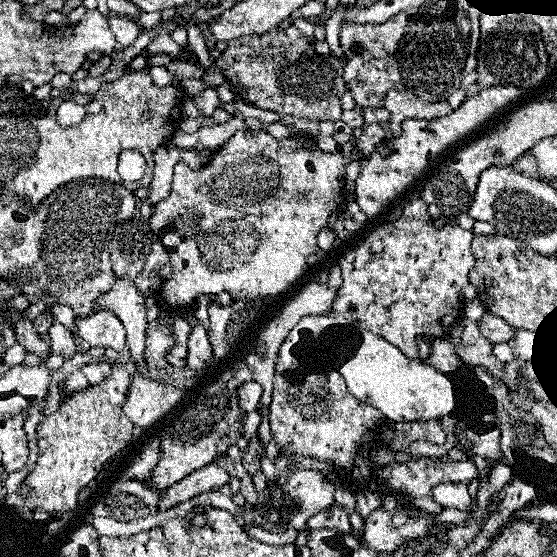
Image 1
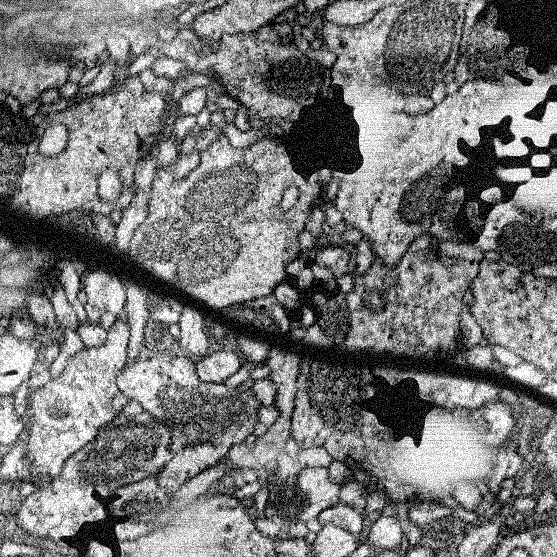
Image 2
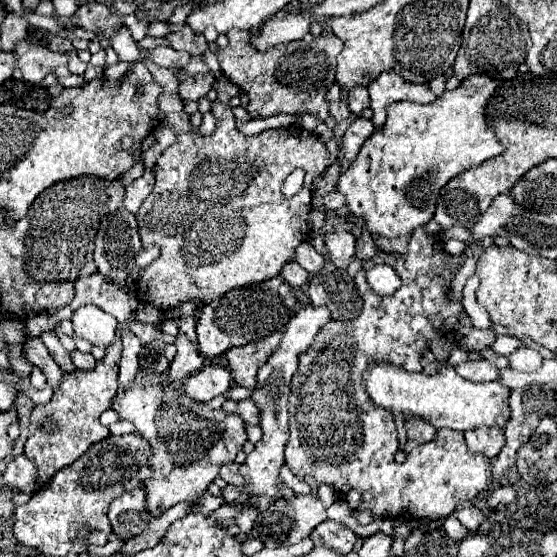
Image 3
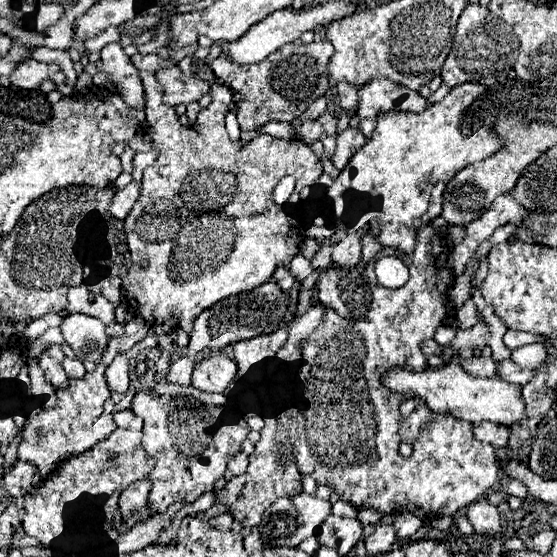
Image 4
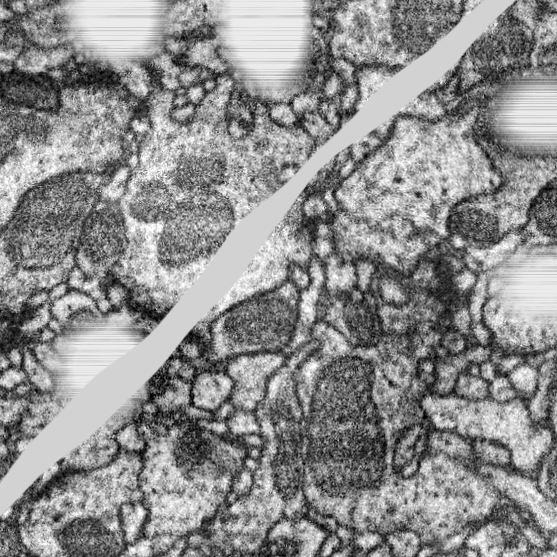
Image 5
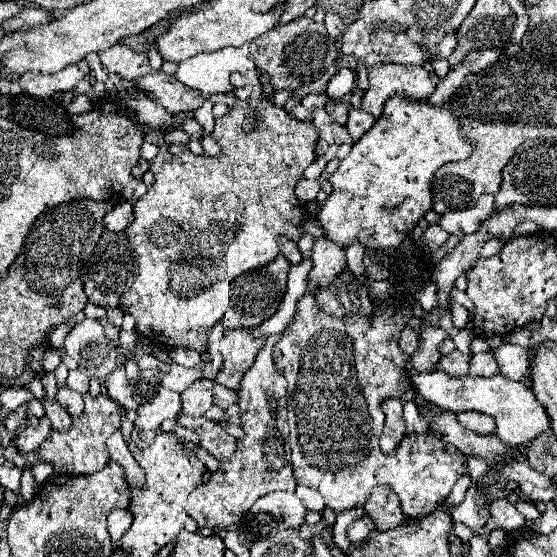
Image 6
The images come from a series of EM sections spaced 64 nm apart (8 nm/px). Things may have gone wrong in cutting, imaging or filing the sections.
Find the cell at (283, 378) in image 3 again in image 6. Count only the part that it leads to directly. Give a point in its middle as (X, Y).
(262, 465)

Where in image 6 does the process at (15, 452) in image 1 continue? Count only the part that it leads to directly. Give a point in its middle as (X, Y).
(10, 476)

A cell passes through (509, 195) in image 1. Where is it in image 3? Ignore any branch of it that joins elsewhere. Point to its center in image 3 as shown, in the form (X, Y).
(547, 235)

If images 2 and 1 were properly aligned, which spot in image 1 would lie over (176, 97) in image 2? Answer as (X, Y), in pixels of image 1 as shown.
(187, 95)

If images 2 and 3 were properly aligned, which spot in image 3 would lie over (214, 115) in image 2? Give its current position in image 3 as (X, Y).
(218, 105)

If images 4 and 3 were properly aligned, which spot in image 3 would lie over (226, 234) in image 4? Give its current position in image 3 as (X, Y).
(235, 227)

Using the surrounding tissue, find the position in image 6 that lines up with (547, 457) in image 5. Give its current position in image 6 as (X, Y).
(535, 429)

